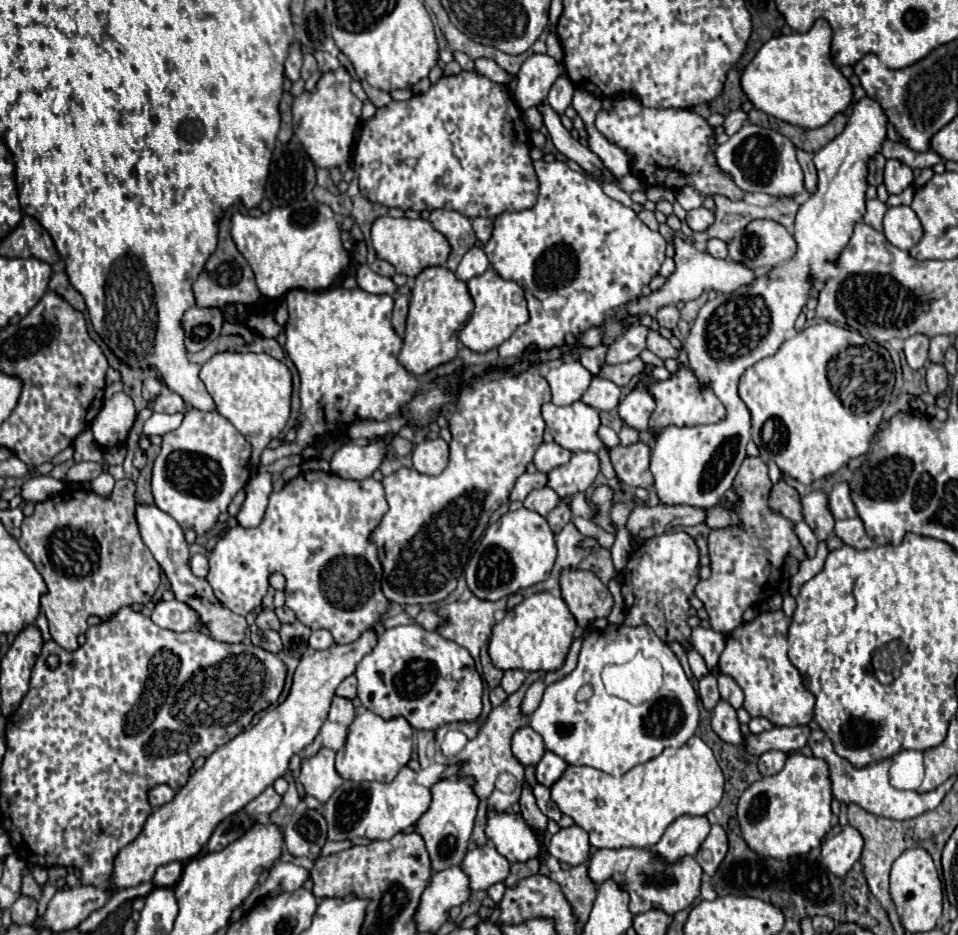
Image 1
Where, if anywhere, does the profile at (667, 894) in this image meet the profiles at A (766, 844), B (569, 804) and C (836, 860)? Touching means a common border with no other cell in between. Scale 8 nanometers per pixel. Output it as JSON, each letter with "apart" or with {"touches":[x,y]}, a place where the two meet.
{"A":"apart","B":{"touches":[623,847]},"C":"apart"}

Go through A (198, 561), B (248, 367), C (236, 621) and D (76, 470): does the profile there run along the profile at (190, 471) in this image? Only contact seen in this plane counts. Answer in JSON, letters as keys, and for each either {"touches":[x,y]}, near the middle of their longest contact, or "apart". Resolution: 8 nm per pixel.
{"A":"apart","B":{"touches":[240,433]},"C":{"touches":[169,515]},"D":"apart"}

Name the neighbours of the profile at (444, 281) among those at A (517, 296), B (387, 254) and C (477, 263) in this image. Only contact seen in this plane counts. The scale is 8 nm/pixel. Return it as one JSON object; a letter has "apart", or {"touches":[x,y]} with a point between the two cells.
{"A":{"touches":[472,312]},"B":{"touches":[429,267]},"C":{"touches":[459,279]}}

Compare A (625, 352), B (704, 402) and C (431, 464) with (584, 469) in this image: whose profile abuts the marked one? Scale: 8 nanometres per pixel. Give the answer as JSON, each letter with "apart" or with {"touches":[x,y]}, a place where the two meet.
{"A":"apart","B":"apart","C":"apart"}

